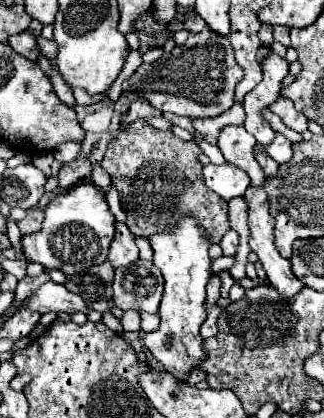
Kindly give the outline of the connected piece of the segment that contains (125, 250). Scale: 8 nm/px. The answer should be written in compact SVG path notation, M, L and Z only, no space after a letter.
M116 224L116 234L110 244L108 262L114 268L120 268L120 266L130 266L136 260L138 260L138 248L134 244L134 234L128 230L126 224Z

